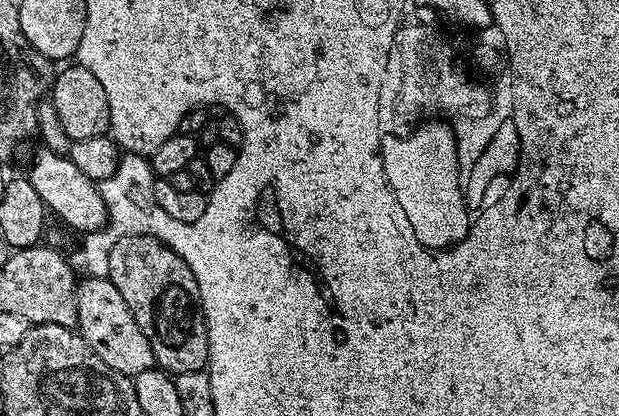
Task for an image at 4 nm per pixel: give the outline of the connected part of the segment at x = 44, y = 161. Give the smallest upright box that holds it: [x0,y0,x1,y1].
[26,148,108,232]

